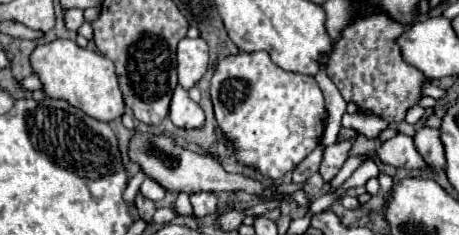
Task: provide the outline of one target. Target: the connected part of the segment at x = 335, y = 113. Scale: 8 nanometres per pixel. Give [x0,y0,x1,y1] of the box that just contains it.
[314,52,346,146]

